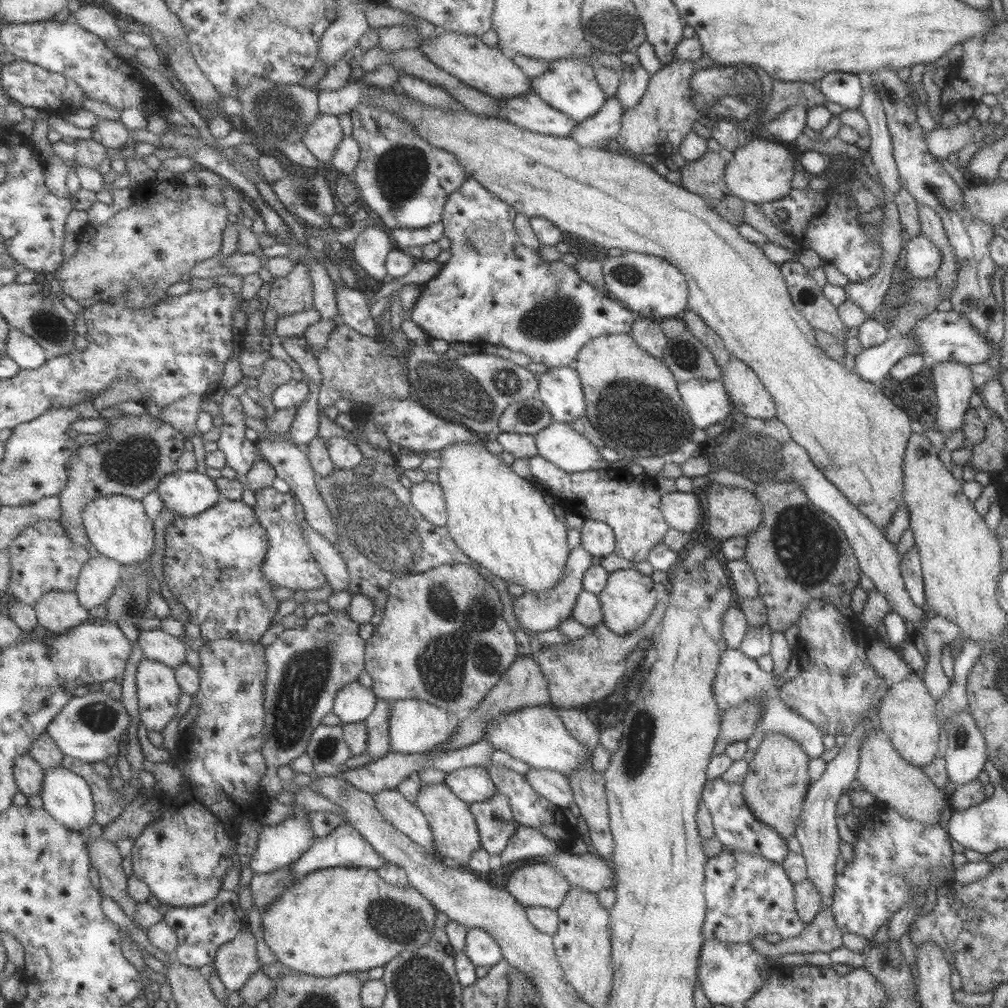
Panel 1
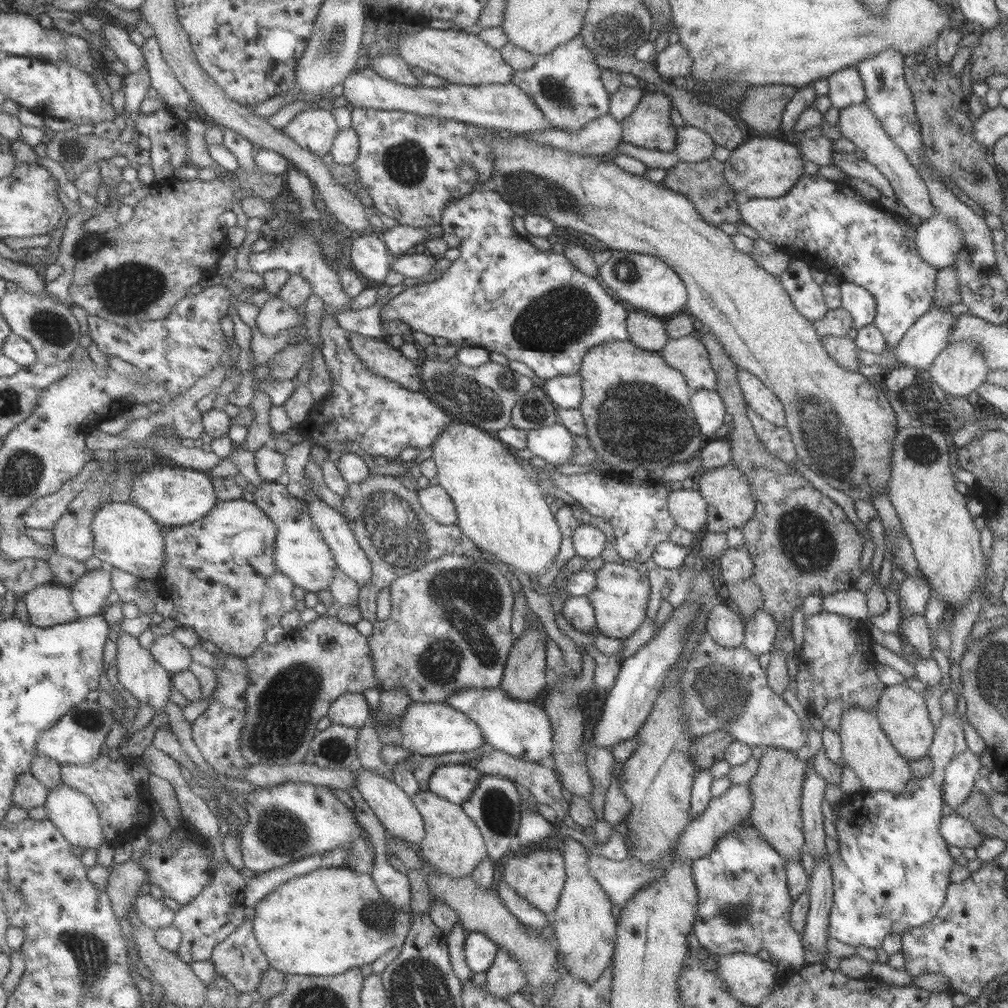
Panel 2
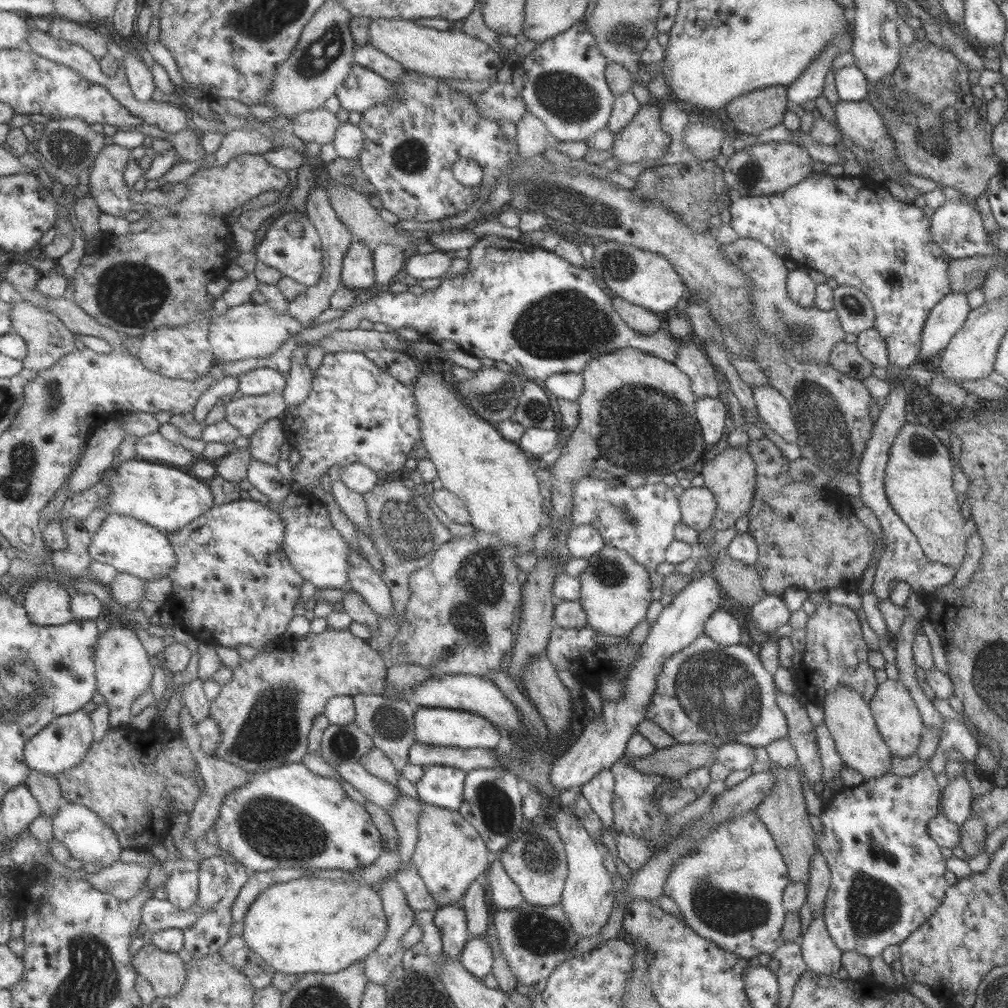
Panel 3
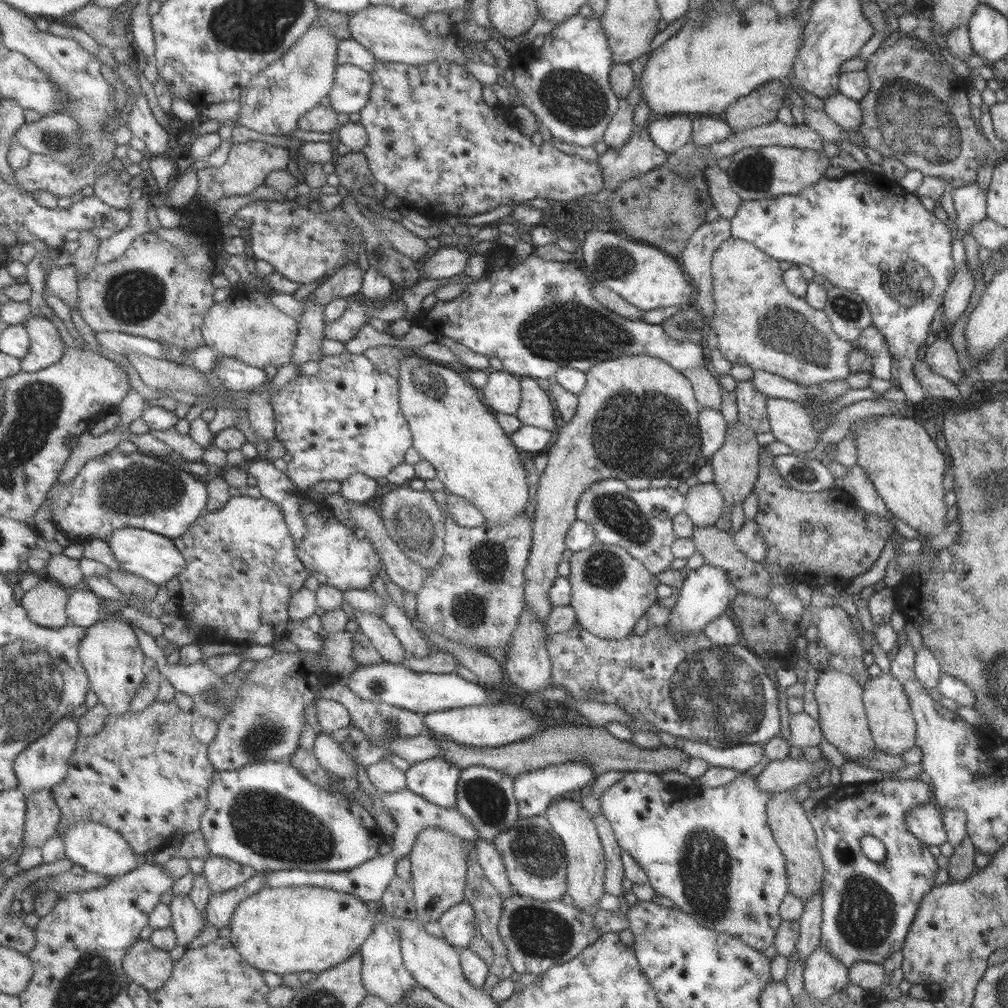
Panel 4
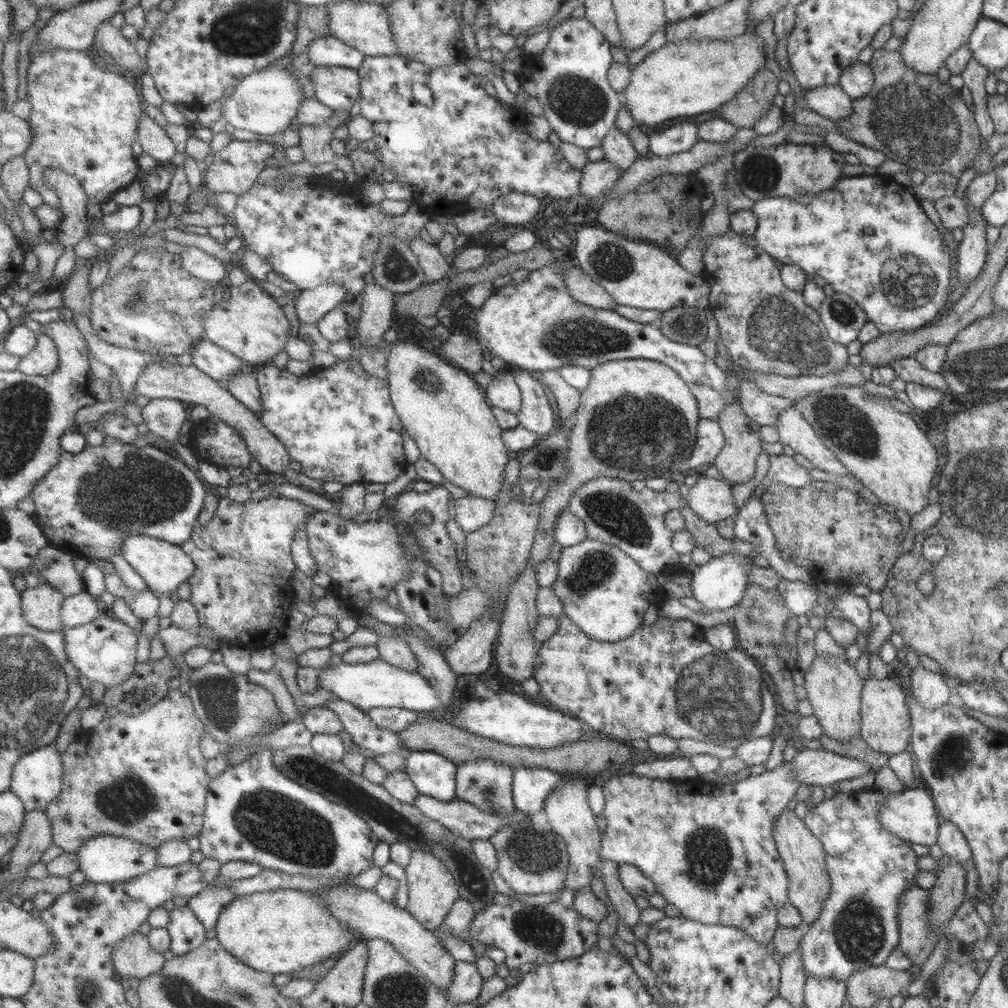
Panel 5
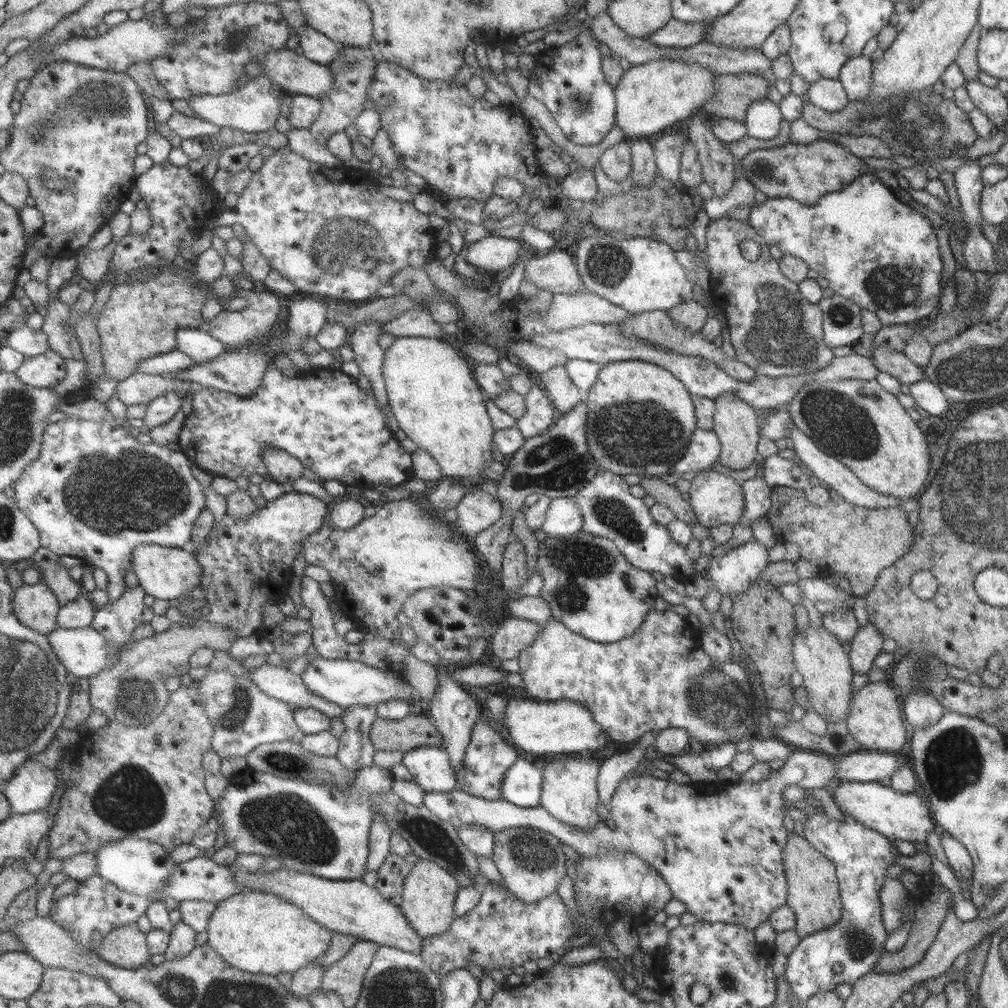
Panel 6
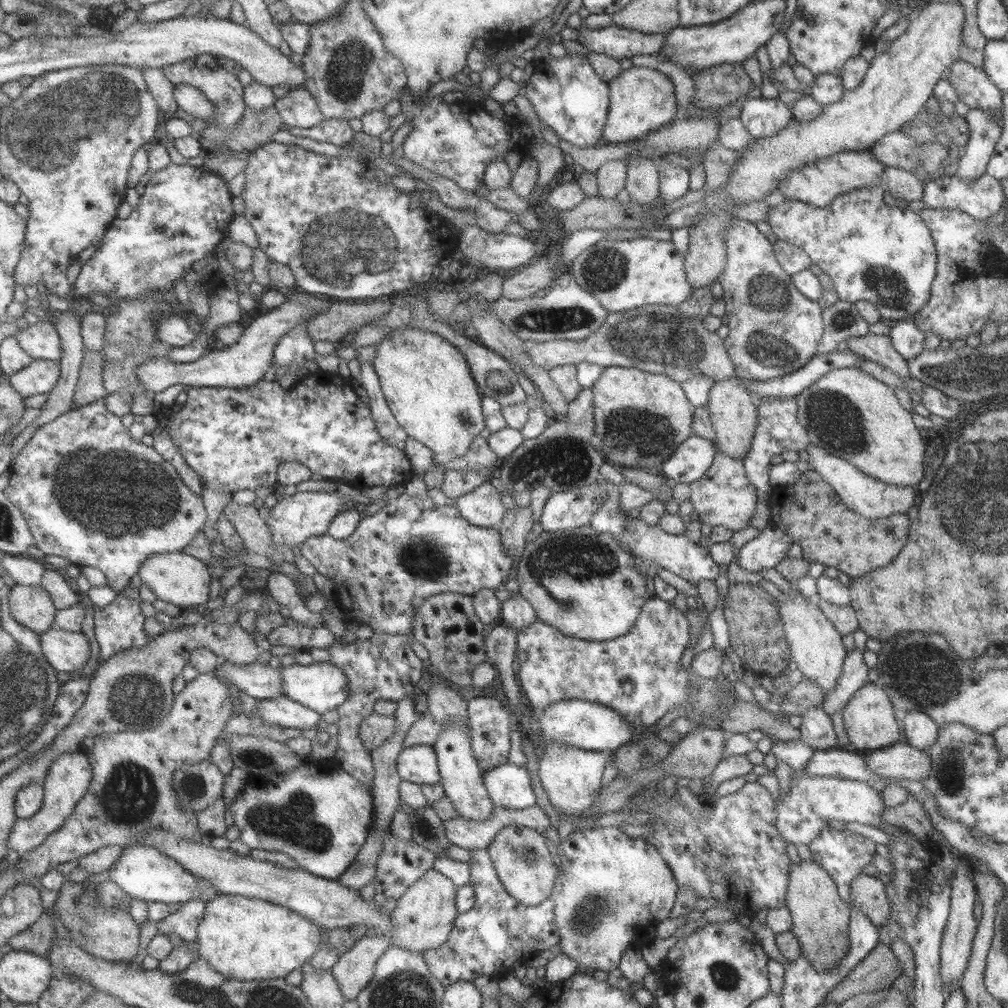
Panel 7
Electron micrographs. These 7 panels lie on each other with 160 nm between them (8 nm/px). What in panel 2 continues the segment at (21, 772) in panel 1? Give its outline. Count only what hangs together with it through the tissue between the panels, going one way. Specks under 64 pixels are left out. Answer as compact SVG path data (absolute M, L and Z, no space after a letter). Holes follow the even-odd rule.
M28 772L18 780L18 786L14 790L13 805L29 813L37 807L46 807L49 796L48 788L32 772Z

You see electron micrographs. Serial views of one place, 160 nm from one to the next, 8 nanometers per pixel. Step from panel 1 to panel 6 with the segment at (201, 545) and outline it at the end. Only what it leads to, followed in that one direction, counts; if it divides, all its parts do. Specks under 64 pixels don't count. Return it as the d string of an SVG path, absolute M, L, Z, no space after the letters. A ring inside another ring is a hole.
M294 490L282 492L277 500L267 502L263 508L257 509L249 520L237 520L226 513L225 518L215 524L209 545L194 550L194 555L203 566L201 587L207 592L201 620L229 625L239 637L266 636L269 627L263 625L263 606L277 604L288 594L295 574L293 560L297 554L304 553L307 539L321 530L328 512L331 513L329 506L322 498Z

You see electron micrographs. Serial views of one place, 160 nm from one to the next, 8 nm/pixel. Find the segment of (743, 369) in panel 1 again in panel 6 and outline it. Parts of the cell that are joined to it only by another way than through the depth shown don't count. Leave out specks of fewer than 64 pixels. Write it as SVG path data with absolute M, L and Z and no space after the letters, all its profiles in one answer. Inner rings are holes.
M794 424L788 430L788 439L792 441L796 456L805 464L806 468L810 471L810 475L816 476L822 484L831 487L845 502L860 506L861 508L899 507L900 498L884 495L863 484L855 476L855 473L851 472L850 468L841 464L836 458L819 450L815 442L809 436L803 434Z

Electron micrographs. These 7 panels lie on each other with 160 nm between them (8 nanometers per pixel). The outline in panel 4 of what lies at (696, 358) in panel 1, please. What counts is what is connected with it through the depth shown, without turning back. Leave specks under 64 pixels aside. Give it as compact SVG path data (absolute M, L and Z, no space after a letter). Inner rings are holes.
M710 367L688 368L682 375L691 383L695 400L702 408L721 408L721 393L723 388L718 382L718 377Z

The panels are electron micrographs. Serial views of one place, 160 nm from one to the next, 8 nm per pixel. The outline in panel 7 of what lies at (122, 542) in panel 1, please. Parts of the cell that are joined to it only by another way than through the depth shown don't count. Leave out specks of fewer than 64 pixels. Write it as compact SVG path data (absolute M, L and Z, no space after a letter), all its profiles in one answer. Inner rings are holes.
M184 551L151 556L147 563L143 563L139 575L142 583L147 584L158 599L176 605L181 611L191 606L204 609L210 601L211 580L213 580L210 567L198 557L186 554Z

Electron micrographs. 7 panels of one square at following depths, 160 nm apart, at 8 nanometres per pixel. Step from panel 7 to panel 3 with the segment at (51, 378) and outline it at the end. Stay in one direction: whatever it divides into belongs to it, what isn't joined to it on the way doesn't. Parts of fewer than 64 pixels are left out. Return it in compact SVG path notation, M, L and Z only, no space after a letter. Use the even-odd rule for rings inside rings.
M23 300L13 304L12 319L14 320L13 330L28 344L28 355L24 358L24 368L45 371L78 348L76 334L55 313L49 313L37 307L35 303Z

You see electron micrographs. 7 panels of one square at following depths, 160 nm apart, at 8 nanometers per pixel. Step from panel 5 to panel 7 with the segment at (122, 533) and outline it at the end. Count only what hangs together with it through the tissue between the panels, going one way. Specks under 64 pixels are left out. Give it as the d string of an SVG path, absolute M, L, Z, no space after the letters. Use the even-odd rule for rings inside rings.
M105 398L78 409L72 408L69 412L63 414L63 416L57 418L57 420L45 424L41 428L37 428L13 462L10 482L3 491L13 504L18 505L24 512L24 516L31 526L31 531L33 531L35 545L44 554L62 557L70 561L74 565L74 571L75 567L76 569L81 567L101 569L101 571L107 575L108 585L120 593L129 588L131 578L139 575L143 563L147 563L147 560L151 559L151 556L161 555L161 553L184 551L199 535L199 531L202 531L203 528L205 528L205 524L207 524L208 512L205 510L205 506L203 506L203 497L197 496L197 494L183 482L182 476L178 473L175 465L165 460L165 457L158 449L153 446L147 446L147 444L143 444L143 442L137 441L131 436L129 427L123 426L121 416L111 412L110 409L107 408Z

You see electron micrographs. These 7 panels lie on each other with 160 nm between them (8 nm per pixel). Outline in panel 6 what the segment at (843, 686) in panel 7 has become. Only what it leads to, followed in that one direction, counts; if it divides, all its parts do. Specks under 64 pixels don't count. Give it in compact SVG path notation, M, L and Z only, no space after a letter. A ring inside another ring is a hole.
M868 622L859 627L849 641L848 660L855 675L867 675L875 656L881 652L882 636Z

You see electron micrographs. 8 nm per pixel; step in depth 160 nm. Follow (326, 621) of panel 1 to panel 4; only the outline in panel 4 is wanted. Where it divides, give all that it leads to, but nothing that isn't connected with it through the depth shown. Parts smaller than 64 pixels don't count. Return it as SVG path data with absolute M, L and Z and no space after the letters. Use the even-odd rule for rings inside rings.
M345 630L328 633L324 639L324 647L319 653L300 649L294 654L276 651L272 658L256 662L256 666L249 672L248 679L245 682L237 682L238 700L234 708L219 723L217 738L209 745L208 755L216 770L239 770L253 762L265 762L266 760L288 761L301 747L302 732L308 721L304 713L305 709L322 698L322 690L327 683L339 683L348 688L349 675L357 672L357 668L361 668L362 665L358 665L351 659L352 652L353 634ZM318 657L324 660L324 666L319 666Z

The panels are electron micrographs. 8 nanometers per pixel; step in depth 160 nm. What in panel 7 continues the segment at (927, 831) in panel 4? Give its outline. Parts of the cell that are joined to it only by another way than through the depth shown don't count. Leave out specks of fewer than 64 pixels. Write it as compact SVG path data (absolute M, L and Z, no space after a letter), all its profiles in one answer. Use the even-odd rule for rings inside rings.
M801 771L790 782L787 795L781 795L775 803L775 828L778 835L793 846L808 845L817 838L819 830L823 830L829 820L844 822L860 822L876 826L883 809L880 792L875 791L869 782L837 778L836 776L813 776Z

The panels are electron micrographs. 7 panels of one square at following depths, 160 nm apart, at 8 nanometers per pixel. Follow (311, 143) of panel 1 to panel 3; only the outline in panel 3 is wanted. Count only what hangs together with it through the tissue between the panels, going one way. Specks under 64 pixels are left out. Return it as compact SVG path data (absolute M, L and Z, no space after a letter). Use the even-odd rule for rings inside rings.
M322 108L299 115L291 123L290 129L305 142L317 142L323 145L334 142L341 124L333 112Z

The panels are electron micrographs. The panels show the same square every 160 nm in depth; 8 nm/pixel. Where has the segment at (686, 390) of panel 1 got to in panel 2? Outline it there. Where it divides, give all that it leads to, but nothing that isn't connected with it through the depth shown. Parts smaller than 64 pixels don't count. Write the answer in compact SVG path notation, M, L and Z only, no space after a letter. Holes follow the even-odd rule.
M693 390L690 394L690 405L704 439L709 438L717 428L723 426L725 407L721 398L714 390Z

